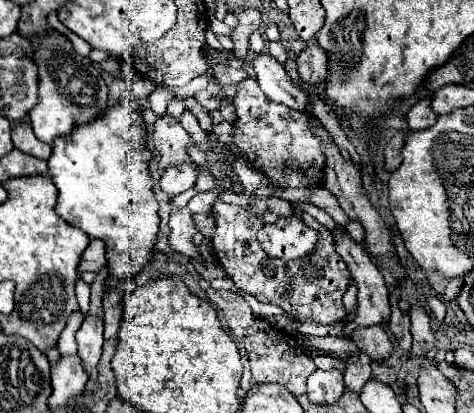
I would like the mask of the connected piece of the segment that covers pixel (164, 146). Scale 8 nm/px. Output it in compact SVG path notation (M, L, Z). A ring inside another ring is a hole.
M162 114L160 118L156 118L152 128L154 128L152 142L154 142L154 150L158 154L158 166L162 170L170 168L170 166L182 166L182 164L190 164L198 172L202 170L202 166L192 162L186 152L186 148L196 142L184 130L184 126L180 124L180 118L170 116L170 114Z

